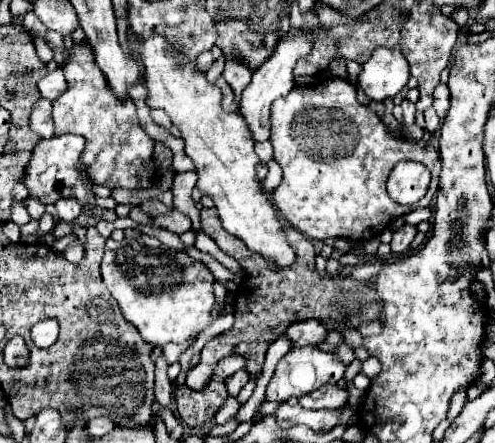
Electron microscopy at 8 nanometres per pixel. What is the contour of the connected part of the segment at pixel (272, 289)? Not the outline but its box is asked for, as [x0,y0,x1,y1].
[185,207,379,391]

